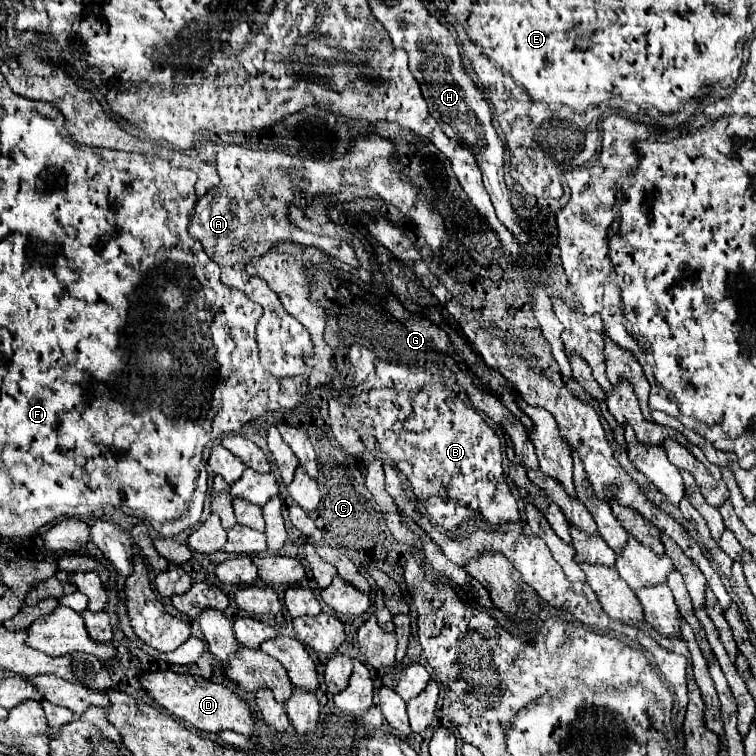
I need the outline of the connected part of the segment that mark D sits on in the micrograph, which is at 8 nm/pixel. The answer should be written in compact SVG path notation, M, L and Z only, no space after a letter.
M173 670L143 672L139 676L139 682L141 682L139 688L147 692L161 708L165 708L175 718L195 726L197 730L203 730L207 734L209 732L217 734L227 728L243 736L255 734L255 720L253 720L253 714L249 712L249 706L223 684L215 684L211 680L193 676L193 674L175 674Z

